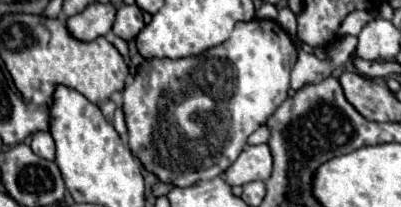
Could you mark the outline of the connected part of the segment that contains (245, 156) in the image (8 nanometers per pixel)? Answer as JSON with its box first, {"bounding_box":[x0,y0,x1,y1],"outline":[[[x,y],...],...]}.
{"bounding_box":[225,143,271,185],"outline":[[[267,143],[263,145],[245,145],[237,161],[225,171],[229,185],[245,185],[251,181],[267,181],[271,177],[271,149]]]}

